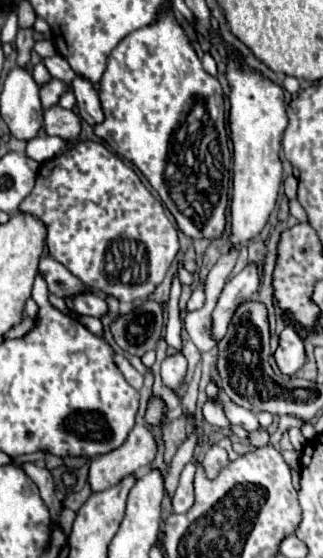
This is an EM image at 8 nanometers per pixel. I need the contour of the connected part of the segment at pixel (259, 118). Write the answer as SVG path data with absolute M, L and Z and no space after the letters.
M230 44L226 58L226 80L230 86L230 140L232 140L232 206L230 206L230 244L238 246L262 232L274 210L278 190L282 184L282 162L280 162L280 142L288 126L288 116L284 110L284 88L274 84L262 72L246 64L246 58Z

